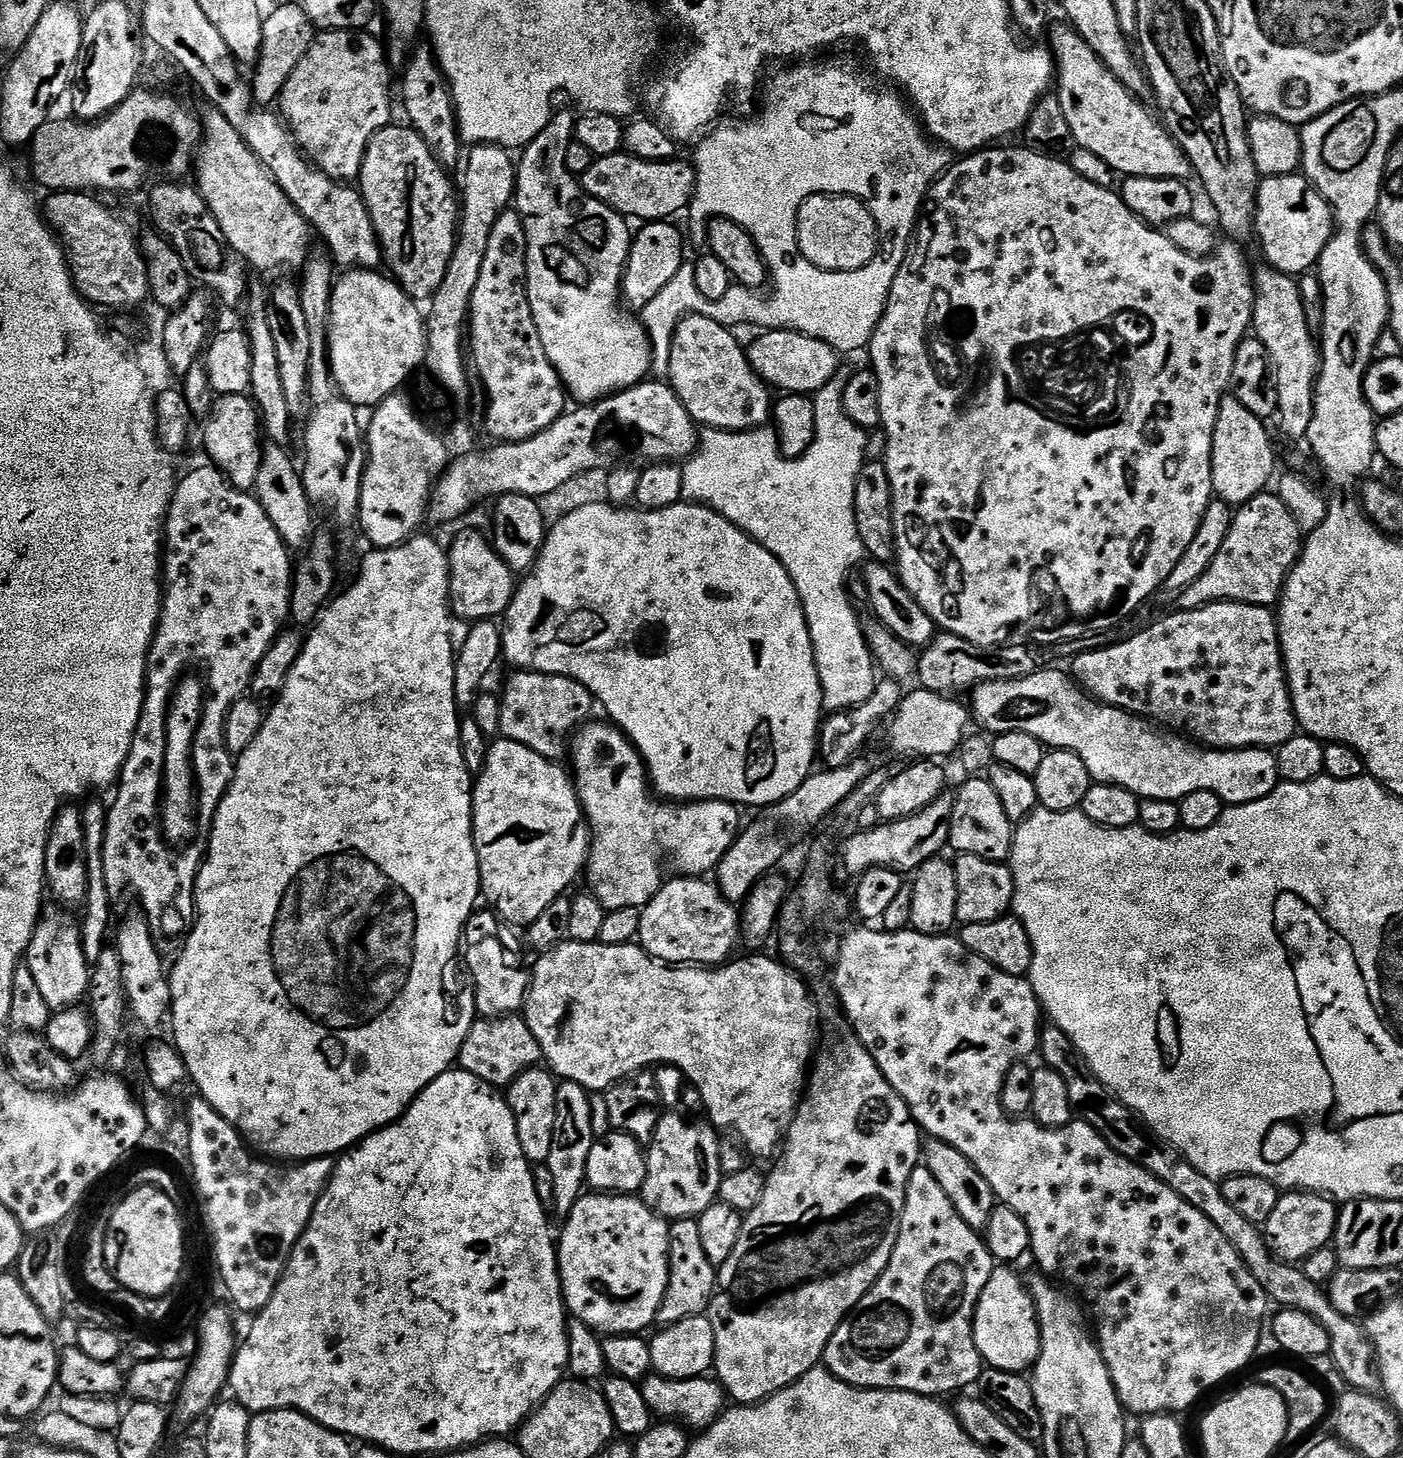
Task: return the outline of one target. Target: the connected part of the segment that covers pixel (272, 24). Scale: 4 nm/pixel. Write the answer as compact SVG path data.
M296 2L278 5L263 17L263 22L260 56L254 65L256 73L250 76L250 87L257 105L272 106L279 101L290 74L294 74L294 66L306 58L306 50L310 50L314 39L314 25Z

